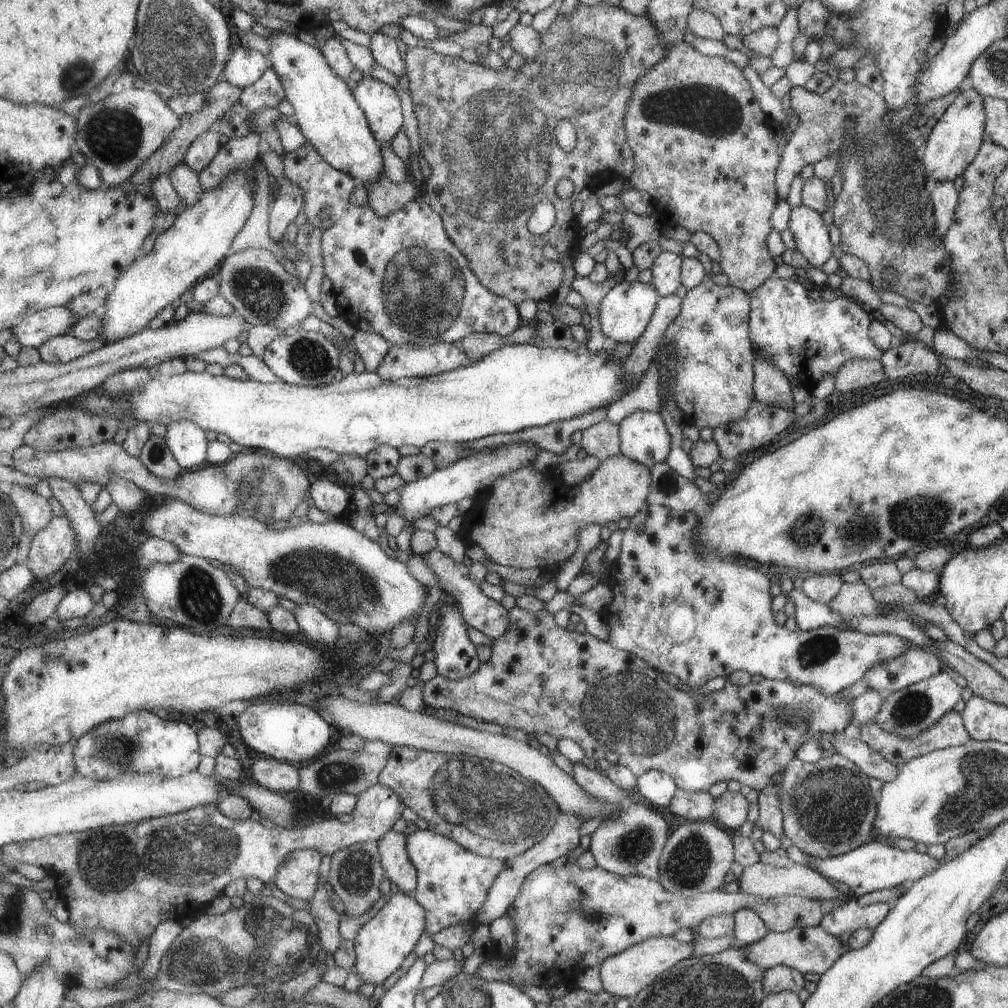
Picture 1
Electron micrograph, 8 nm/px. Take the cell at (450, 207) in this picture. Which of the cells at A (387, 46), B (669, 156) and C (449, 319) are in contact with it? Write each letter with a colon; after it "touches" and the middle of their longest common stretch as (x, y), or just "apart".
A: touches (405, 65)
B: touches (626, 108)
C: touches (468, 259)

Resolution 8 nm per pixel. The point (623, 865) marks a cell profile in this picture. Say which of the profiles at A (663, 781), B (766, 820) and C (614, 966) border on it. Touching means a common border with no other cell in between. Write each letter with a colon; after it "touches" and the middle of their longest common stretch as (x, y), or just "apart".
A: touches (647, 802)
B: apart
C: apart

